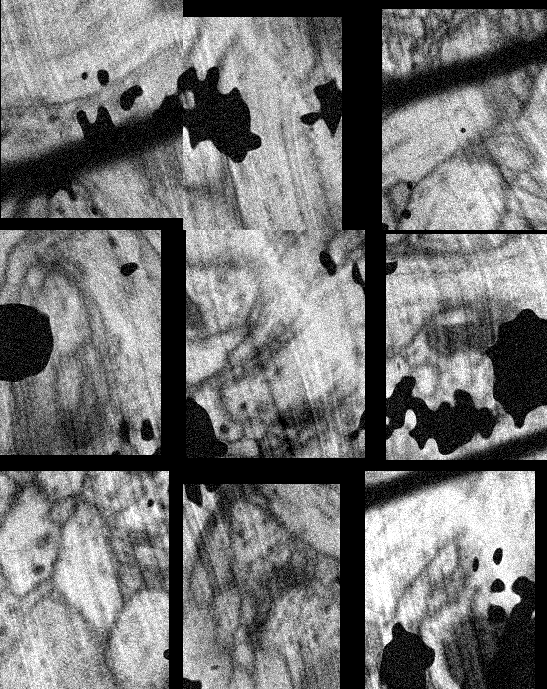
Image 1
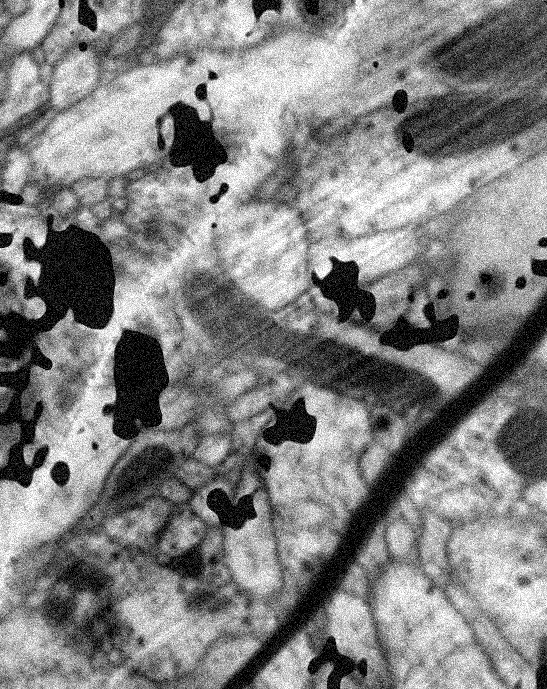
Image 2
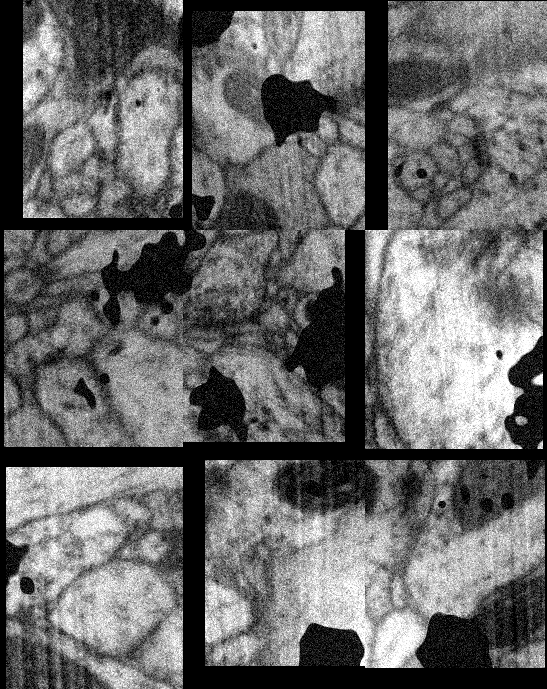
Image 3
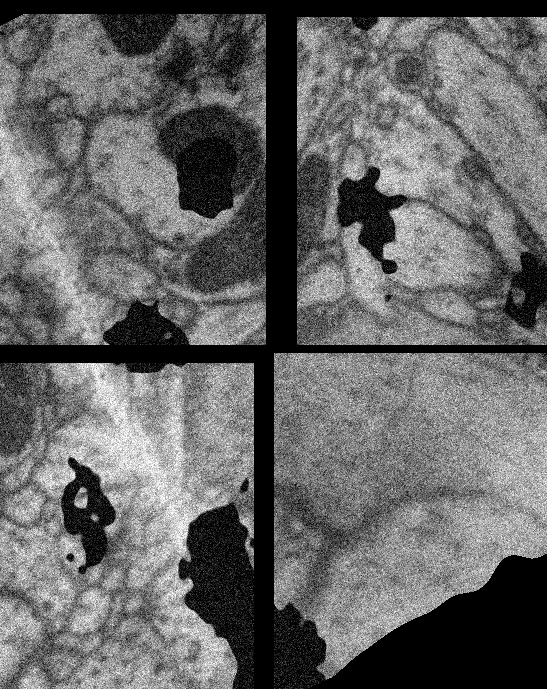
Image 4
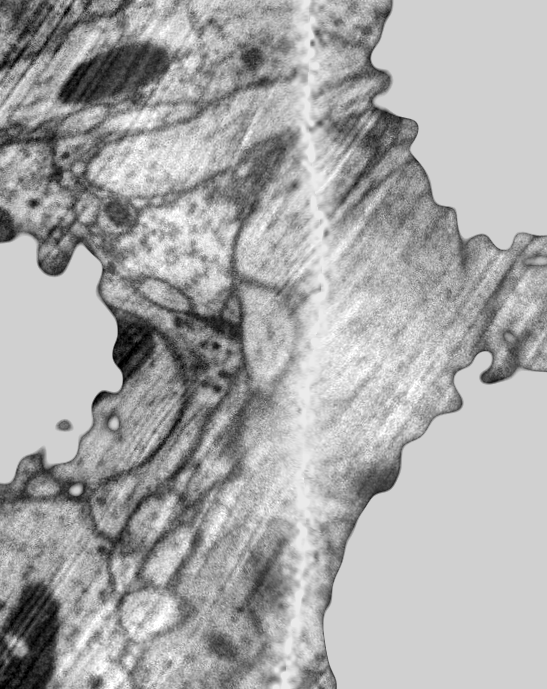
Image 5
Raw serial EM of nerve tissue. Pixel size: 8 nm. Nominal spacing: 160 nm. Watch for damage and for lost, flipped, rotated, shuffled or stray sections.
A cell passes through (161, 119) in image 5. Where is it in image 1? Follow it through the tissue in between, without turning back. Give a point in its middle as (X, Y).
(190, 364)

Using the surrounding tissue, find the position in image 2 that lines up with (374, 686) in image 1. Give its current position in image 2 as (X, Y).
(189, 514)

